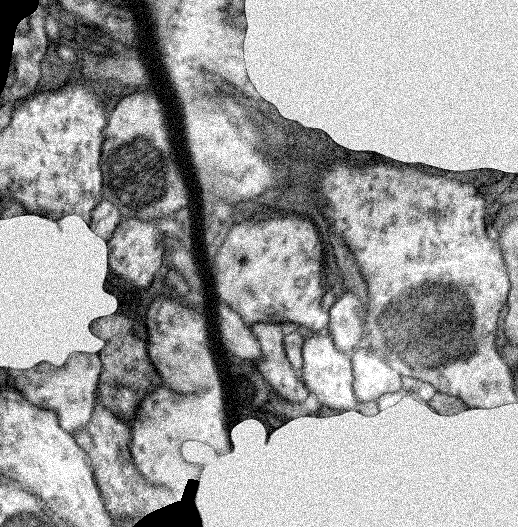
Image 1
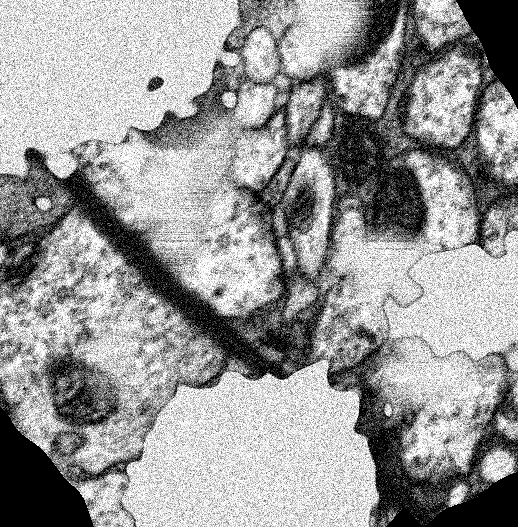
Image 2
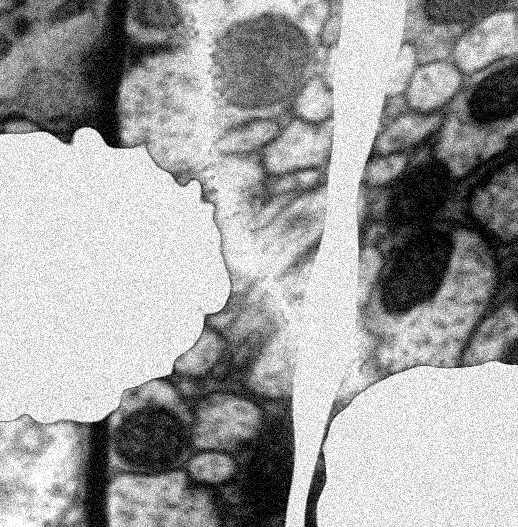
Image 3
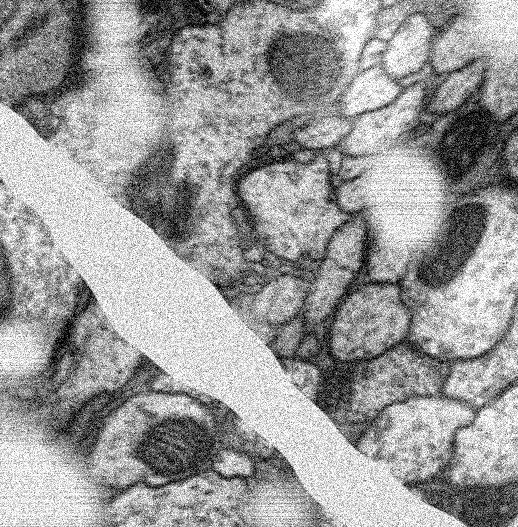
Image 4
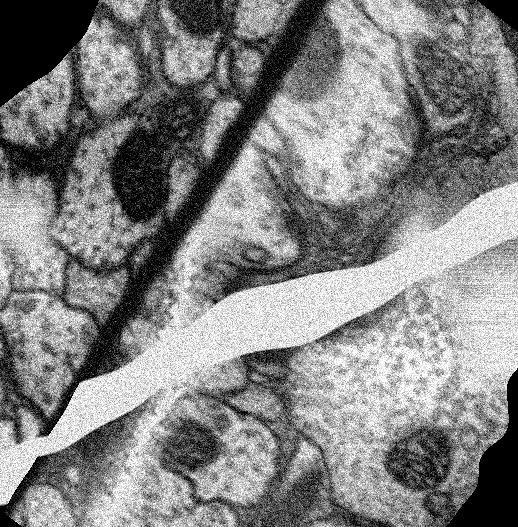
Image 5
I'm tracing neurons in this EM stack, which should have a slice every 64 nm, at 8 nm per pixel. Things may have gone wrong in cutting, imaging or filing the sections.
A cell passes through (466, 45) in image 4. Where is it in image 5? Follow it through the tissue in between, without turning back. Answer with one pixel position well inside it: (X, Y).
(254, 12)

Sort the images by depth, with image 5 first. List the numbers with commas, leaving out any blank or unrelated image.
5, 2, 3, 1, 4

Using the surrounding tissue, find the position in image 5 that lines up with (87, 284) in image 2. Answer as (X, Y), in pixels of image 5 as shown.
(428, 342)

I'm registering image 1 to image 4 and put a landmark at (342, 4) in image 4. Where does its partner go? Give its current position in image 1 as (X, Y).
(484, 372)

